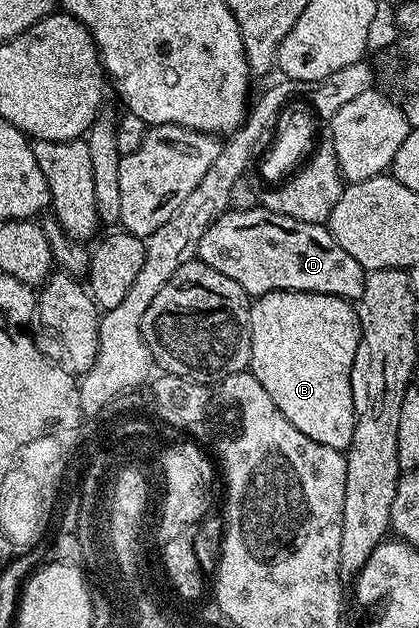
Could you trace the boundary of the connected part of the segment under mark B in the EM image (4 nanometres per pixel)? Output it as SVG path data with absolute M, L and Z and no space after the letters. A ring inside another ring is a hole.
M274 291L255 298L251 302L248 314L250 315L248 330L252 344L250 372L258 379L258 383L262 383L266 395L270 395L270 399L274 399L274 407L278 407L278 411L282 411L282 415L286 415L286 419L290 419L290 423L294 423L294 427L298 427L298 431L302 431L302 435L314 439L314 443L326 443L326 447L334 447L341 451L347 450L348 445L354 439L354 423L356 422L354 395L350 387L350 371L354 367L354 355L358 355L358 343L360 342L360 315L357 306L344 297L335 297L325 293Z

